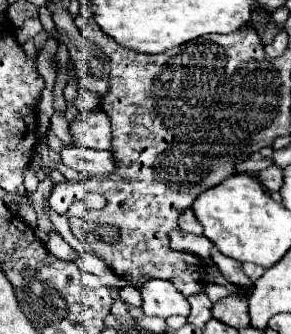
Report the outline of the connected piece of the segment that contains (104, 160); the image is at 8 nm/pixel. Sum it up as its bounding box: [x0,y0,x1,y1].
[60,146,116,176]

